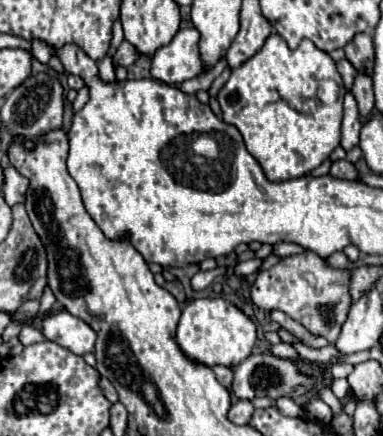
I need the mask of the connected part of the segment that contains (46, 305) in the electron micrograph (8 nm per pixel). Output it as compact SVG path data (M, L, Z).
M46 285L44 289L44 293L40 299L40 310L38 310L38 314L44 314L47 313L52 309L56 302L56 299L49 288L49 286Z

